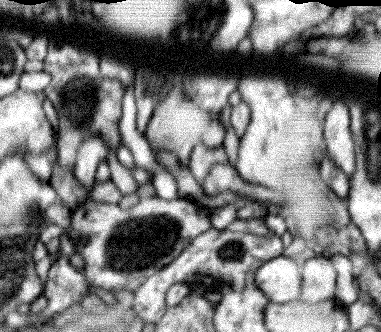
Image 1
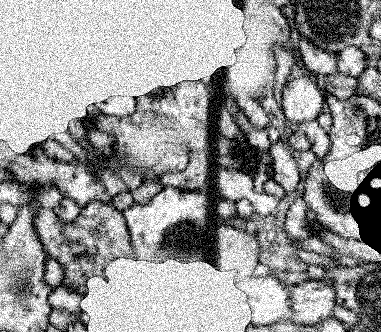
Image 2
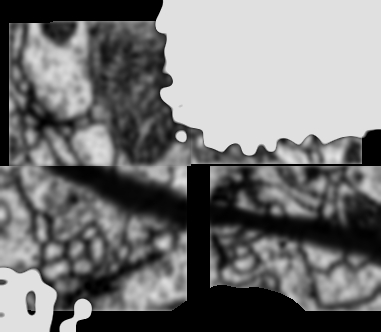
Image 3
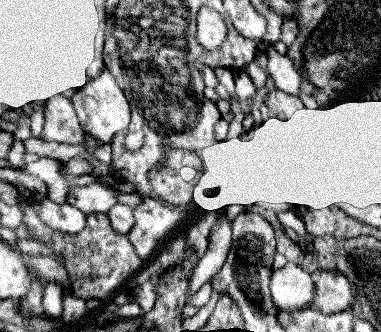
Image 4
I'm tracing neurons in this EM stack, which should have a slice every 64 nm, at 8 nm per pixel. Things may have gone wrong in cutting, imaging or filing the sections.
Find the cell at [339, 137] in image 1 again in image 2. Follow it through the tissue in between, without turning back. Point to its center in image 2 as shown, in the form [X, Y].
[321, 140]

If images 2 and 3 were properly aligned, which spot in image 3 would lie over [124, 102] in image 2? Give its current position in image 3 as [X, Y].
[107, 159]

